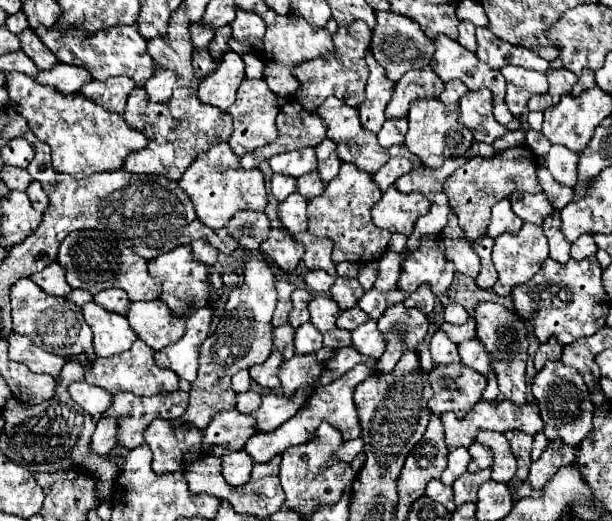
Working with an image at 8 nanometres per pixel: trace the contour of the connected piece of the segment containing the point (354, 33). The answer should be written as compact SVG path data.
M357 20L351 26L337 28L333 52L317 58L315 66L311 60L311 66L307 66L309 62L303 62L291 70L291 74L299 82L299 92L297 92L295 100L299 104L303 104L303 108L307 108L307 110L317 110L327 96L337 96L347 106L357 108L359 102L363 102L363 98L365 98L365 82L367 82L367 72L369 72L367 64L365 64L365 52L369 48L369 44L371 44L371 30L367 28L367 24L363 20Z

